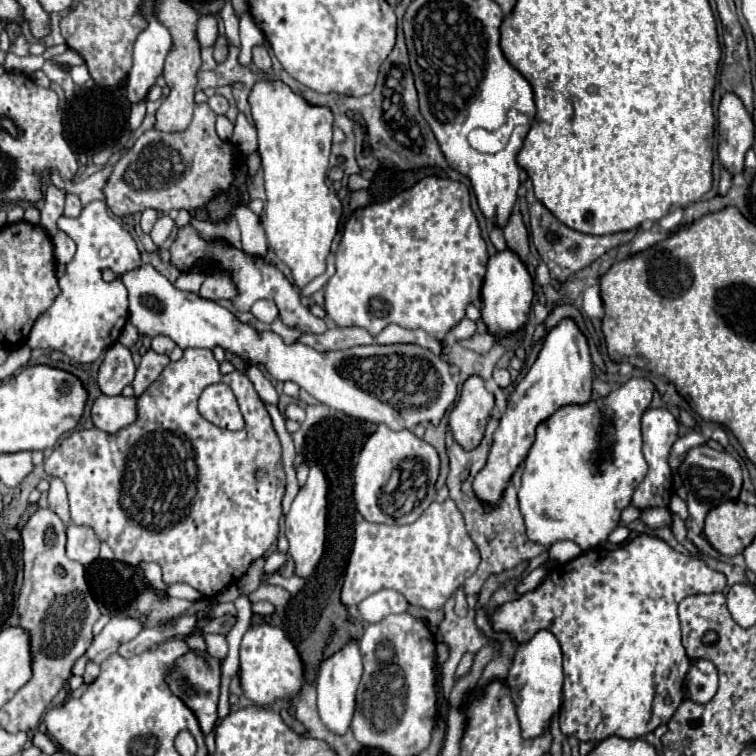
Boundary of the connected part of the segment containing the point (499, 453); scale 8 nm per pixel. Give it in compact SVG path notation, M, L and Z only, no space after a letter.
M564 318L546 334L536 362L508 396L508 408L494 432L494 444L488 462L474 478L474 492L478 494L478 498L484 500L486 506L496 506L516 466L526 458L536 434L536 426L566 404L586 404L590 400L590 394L592 362L586 336L580 332L574 318Z

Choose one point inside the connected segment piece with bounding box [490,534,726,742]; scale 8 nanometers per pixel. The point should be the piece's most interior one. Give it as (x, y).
(613, 611)

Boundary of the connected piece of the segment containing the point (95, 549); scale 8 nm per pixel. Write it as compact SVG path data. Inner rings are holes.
M70 524L66 528L66 534L68 534L68 546L66 546L68 558L80 564L90 564L99 557L100 540L92 528Z

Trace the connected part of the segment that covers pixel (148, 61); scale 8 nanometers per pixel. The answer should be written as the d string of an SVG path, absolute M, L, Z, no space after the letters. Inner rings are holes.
M150 16L148 28L138 36L134 44L134 64L128 74L128 100L140 102L156 78L162 74L166 54L172 48L172 36L164 24Z

